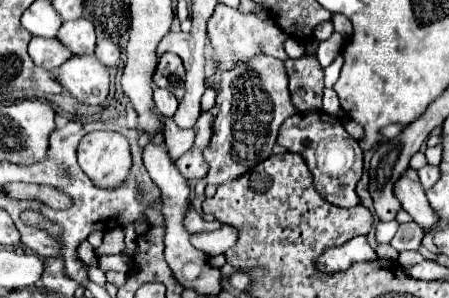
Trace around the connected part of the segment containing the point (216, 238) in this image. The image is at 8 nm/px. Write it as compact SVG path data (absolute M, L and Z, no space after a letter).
M224 225L222 229L212 231L212 233L192 235L190 241L192 241L198 249L202 249L202 251L206 251L206 253L220 255L220 253L226 253L226 251L236 243L236 229L230 227L230 225Z

